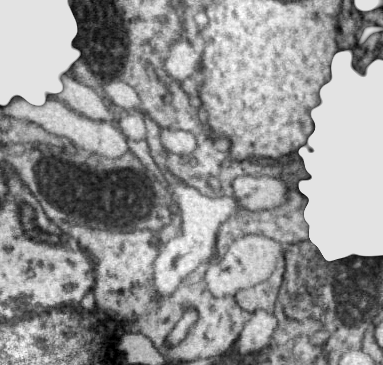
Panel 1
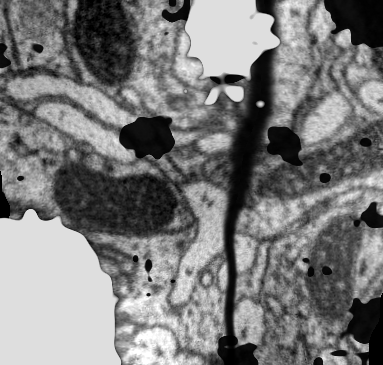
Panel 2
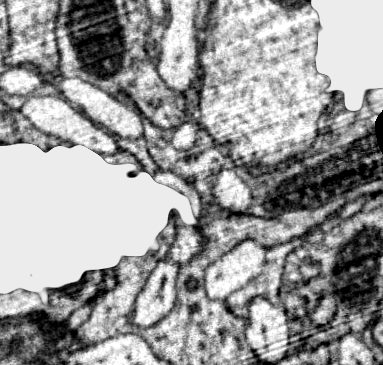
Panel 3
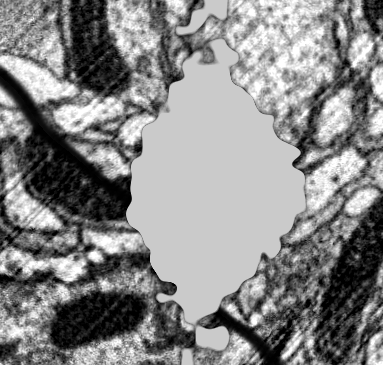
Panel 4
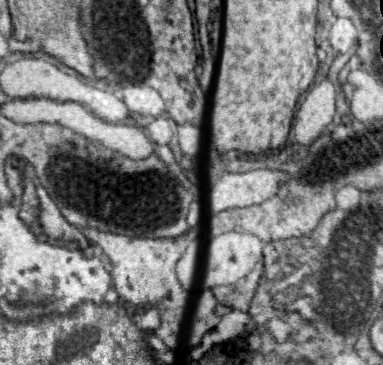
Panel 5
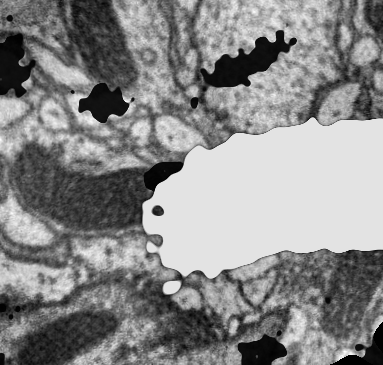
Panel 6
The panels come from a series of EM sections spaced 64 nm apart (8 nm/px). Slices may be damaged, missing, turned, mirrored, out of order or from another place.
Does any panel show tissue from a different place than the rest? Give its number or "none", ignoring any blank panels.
none

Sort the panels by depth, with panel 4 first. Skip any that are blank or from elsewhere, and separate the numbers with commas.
4, 6, 5, 1, 2, 3

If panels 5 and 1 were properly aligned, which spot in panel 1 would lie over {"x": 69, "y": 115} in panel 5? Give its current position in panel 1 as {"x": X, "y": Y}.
{"x": 51, "y": 113}

